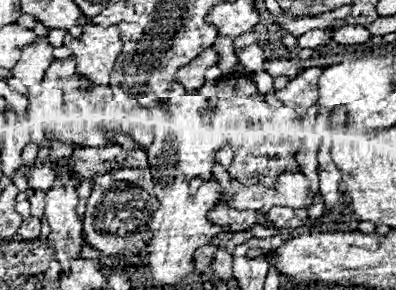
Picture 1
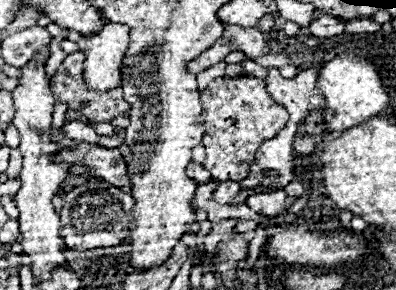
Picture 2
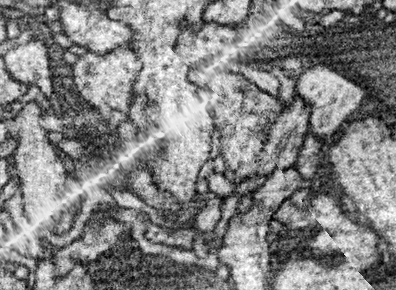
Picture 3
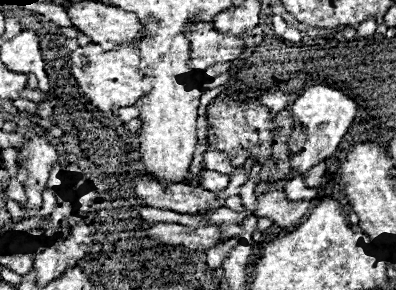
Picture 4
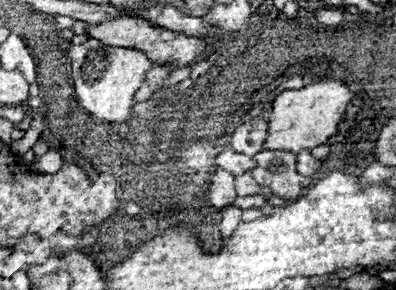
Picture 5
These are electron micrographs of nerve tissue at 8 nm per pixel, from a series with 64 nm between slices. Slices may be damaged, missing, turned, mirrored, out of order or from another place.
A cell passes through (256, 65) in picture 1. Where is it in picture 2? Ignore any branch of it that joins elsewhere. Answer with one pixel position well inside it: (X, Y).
(251, 41)

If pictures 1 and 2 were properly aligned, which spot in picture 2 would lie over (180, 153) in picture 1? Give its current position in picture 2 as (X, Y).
(154, 147)

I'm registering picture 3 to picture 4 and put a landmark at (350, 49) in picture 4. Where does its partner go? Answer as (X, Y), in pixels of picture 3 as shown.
(348, 36)

